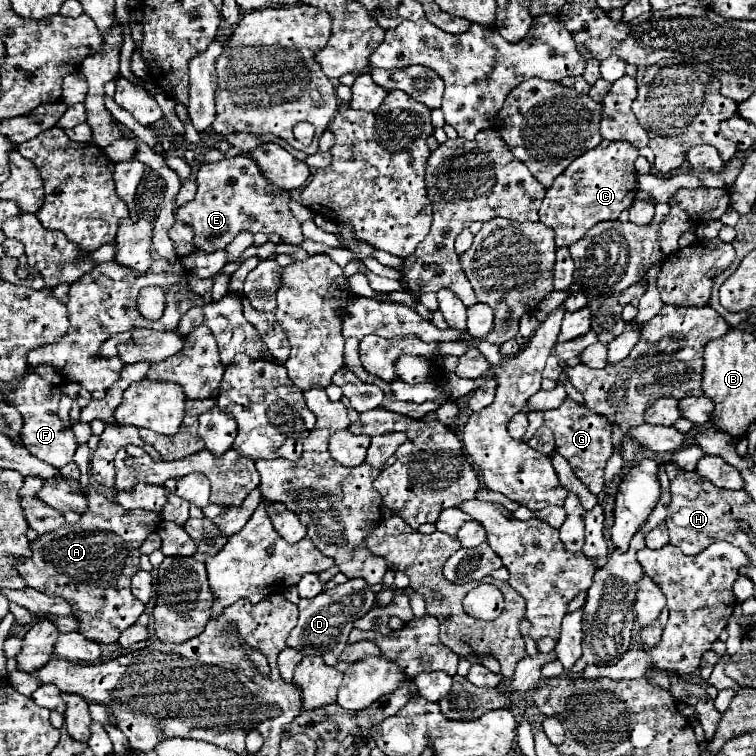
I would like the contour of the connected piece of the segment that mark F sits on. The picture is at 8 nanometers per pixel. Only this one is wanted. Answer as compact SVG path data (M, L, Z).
M29 367L29 375L25 375L25 383L13 387L15 395L9 395L9 403L17 407L17 411L23 417L23 429L21 429L21 441L23 445L37 457L43 459L45 463L53 465L55 469L65 467L69 461L73 461L73 455L77 451L77 439L71 431L71 427L67 427L59 415L59 393L61 389L45 379L41 379L31 367Z

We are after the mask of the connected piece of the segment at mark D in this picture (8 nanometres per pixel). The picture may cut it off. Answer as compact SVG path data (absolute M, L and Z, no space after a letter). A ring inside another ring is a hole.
M349 579L345 585L329 589L315 599L301 599L299 623L291 631L287 639L287 647L303 651L303 655L319 655L327 665L335 665L339 661L341 651L347 645L349 631L353 629L353 621L357 621L367 611L371 611L373 601L375 601L375 593L369 589L369 585L363 579Z

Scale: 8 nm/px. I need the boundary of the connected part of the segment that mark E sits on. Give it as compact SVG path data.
M231 157L217 163L207 163L197 171L197 195L193 201L177 209L177 219L191 225L195 233L195 247L207 253L225 249L237 233L277 233L285 243L299 245L305 237L301 223L291 215L289 191L273 191L269 181L261 175L257 163L249 157Z

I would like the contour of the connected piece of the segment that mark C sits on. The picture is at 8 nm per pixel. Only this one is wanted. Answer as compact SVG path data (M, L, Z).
M601 141L597 147L589 149L587 153L583 153L581 157L577 157L565 171L563 175L559 175L553 185L547 189L543 205L539 209L539 217L541 223L545 223L547 227L551 227L555 231L555 243L557 247L561 245L573 245L575 241L579 241L595 223L599 221L607 221L607 219L617 219L621 211L629 209L631 203L635 201L635 193L637 193L637 173L635 173L635 159L639 157L637 149L631 143L625 141Z

